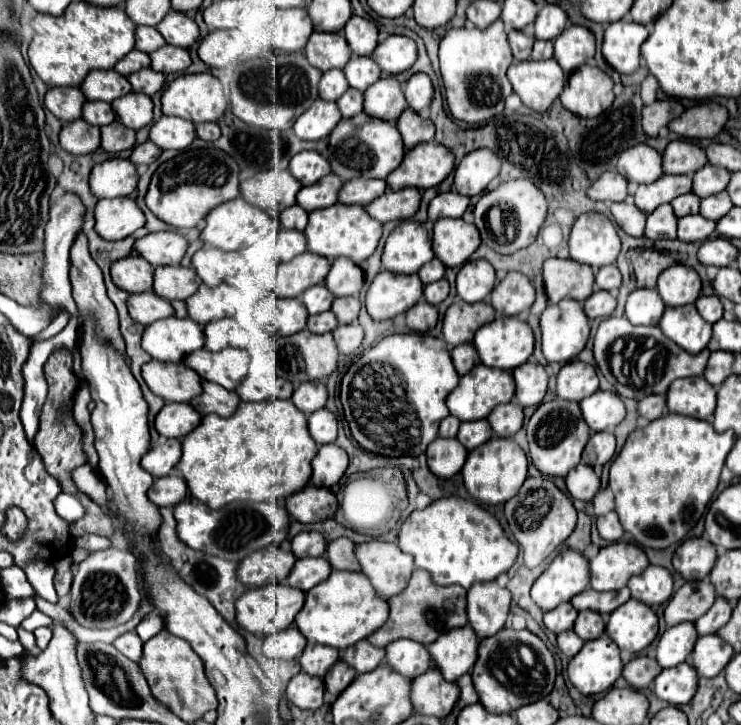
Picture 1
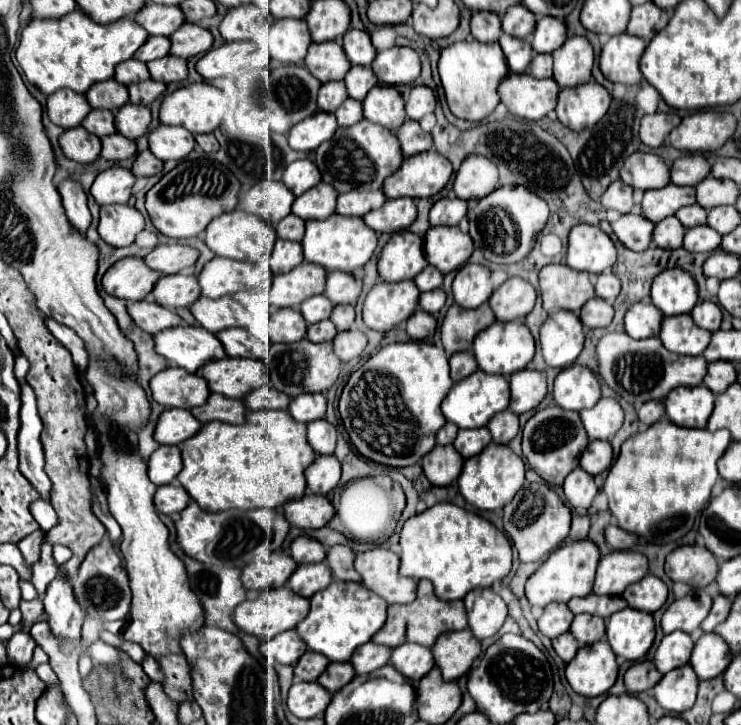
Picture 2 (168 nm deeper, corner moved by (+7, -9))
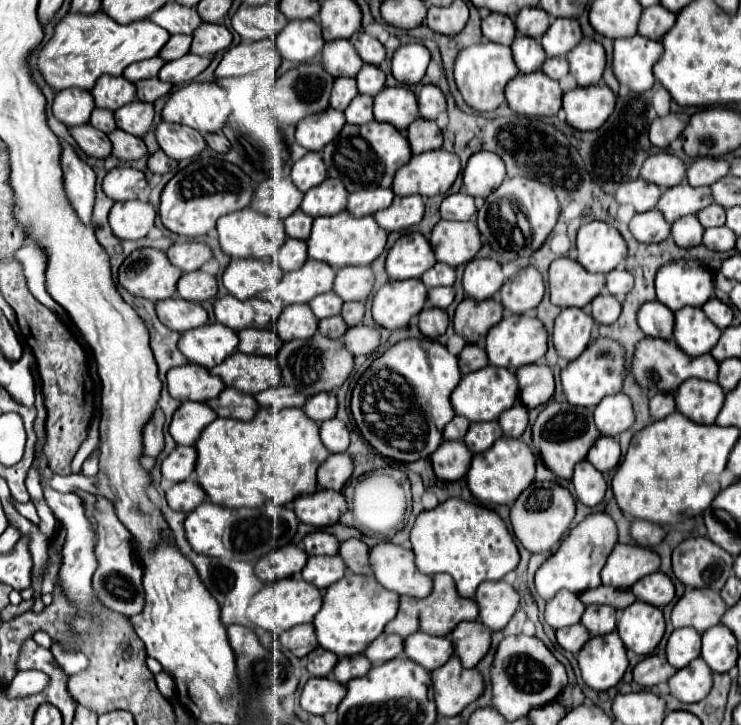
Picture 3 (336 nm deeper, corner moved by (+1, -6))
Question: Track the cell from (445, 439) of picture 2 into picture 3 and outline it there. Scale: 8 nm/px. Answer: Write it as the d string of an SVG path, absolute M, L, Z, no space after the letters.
M457 415L451 423L445 425L445 429L443 429L443 439L447 439L447 441L449 441L449 439L463 439L467 429L469 429L469 419Z

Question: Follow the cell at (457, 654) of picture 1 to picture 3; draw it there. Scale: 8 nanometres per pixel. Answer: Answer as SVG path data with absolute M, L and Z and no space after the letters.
M463 621L453 629L451 641L463 667L471 669L487 655L491 645L491 631L481 621Z

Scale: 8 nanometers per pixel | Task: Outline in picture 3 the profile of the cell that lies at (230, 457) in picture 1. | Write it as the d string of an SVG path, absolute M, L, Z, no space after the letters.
M259 409L251 421L217 417L195 443L197 483L221 507L263 507L267 501L283 506L299 495L317 491L317 467L329 457L319 439L319 425L303 409L271 413Z

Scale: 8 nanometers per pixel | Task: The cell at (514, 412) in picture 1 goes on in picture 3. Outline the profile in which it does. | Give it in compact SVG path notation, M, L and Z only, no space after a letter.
M515 403L511 409L501 413L499 425L507 437L521 437L527 427L527 407L523 403Z

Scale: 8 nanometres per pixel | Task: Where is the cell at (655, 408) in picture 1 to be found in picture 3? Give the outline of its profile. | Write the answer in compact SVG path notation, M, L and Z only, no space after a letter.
M657 391L651 397L651 401L649 401L649 409L651 409L651 415L655 419L667 417L669 413L675 411L675 395L673 393L661 393L661 391Z

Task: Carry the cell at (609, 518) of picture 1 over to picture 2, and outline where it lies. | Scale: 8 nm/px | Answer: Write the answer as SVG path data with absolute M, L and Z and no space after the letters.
M607 526L605 528L605 540L607 544L613 548L613 550L629 550L635 546L637 542L637 536L635 534L629 534L625 530L621 530L619 526Z

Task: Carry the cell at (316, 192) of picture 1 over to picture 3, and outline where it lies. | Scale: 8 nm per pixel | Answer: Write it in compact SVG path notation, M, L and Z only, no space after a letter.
M325 179L305 193L301 211L309 217L335 215L347 207L347 197L349 193L345 191L345 185L341 185L341 179Z

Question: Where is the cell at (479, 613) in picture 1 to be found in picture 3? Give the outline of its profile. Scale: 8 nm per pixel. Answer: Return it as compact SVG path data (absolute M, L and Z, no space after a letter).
M485 581L479 585L475 601L479 603L479 619L491 631L503 629L519 607L519 593L513 585L501 581Z

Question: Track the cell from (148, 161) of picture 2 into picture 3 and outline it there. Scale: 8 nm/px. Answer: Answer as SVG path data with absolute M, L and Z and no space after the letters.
M161 149L157 151L157 153L153 153L153 155L149 155L149 171L153 171L153 173L167 173L167 171L171 171L171 169L175 169L179 163L177 161L173 161L171 157L167 157Z

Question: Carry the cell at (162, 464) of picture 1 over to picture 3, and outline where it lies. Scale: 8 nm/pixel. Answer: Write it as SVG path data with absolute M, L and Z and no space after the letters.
M177 445L171 455L163 461L161 465L161 473L165 479L179 483L185 481L187 477L191 477L193 469L195 469L195 461L197 461L197 451L195 447L183 447Z

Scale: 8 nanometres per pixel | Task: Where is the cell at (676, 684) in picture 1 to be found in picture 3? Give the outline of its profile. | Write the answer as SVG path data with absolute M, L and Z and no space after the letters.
M697 657L669 679L669 687L671 695L679 701L697 703L705 695L709 695L713 687L713 673L709 671L709 665L701 657Z

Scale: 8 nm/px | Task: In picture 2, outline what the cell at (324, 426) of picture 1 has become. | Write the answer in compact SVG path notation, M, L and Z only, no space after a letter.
M315 420L307 424L307 440L317 454L333 454L337 430L327 420Z

